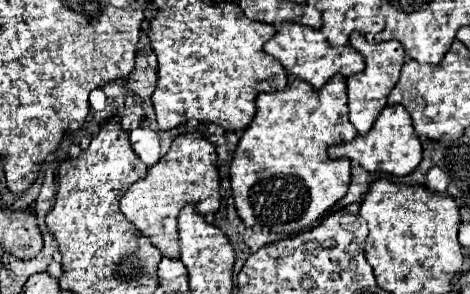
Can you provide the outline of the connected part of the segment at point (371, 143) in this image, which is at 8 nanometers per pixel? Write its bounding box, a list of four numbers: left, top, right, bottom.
[328,104,422,176]

